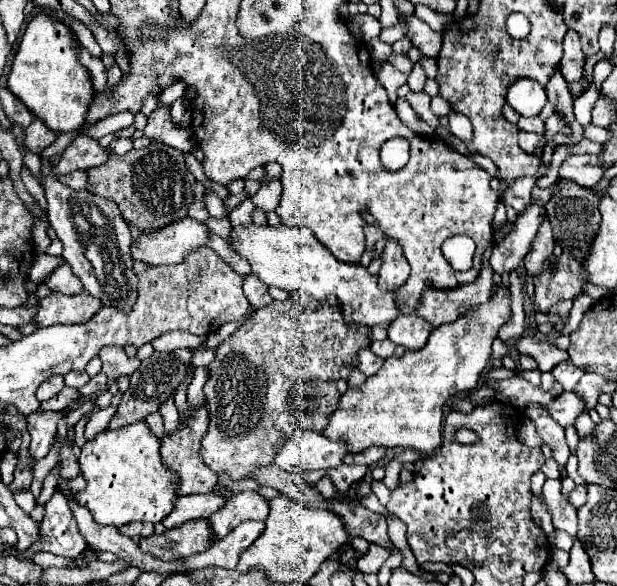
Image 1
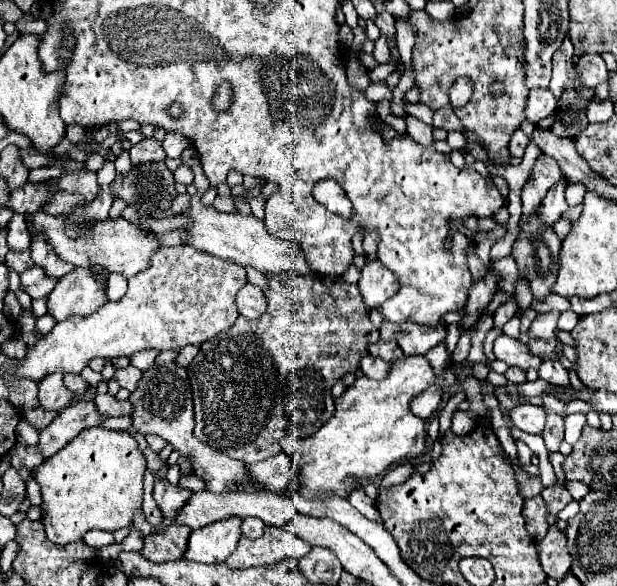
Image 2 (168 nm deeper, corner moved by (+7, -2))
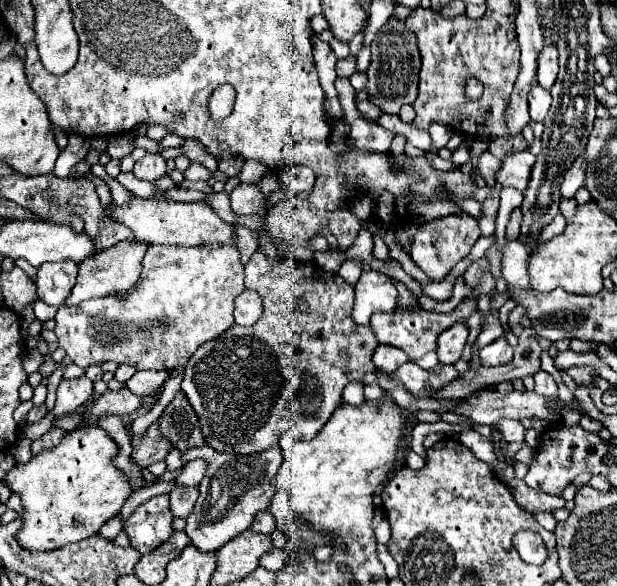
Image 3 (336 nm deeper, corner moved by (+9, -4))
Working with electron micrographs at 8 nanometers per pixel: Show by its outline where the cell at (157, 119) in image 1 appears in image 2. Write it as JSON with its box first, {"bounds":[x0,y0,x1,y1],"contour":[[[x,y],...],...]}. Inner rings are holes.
{"bounds":[130,137,166,167],"contour":[[[148,137],[148,139],[144,139],[142,143],[138,143],[138,145],[134,145],[130,149],[130,159],[132,159],[132,165],[138,167],[142,163],[164,161],[166,159],[166,153],[164,153],[162,145],[154,137]]]}

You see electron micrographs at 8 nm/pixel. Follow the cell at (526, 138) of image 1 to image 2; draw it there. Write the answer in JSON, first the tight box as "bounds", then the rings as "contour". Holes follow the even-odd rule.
{"bounds":[510,129,530,157],"contour":[[[518,129],[510,139],[510,157],[522,157],[528,141],[530,141],[530,137],[522,129]]]}

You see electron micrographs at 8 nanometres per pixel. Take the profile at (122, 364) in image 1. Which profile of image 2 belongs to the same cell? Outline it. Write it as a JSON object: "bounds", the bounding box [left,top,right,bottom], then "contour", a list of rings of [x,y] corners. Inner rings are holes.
{"bounds":[114,365,142,391],"contour":[[[128,365],[126,369],[116,371],[114,377],[116,377],[116,381],[120,383],[120,387],[132,391],[132,389],[136,389],[136,383],[142,379],[142,371],[136,369],[136,367],[132,367],[132,365]]]}

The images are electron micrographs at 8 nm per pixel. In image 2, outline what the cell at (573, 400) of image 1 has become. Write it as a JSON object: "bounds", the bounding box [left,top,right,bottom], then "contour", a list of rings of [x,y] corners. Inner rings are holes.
{"bounds":[510,405,546,435],"contour":[[[518,405],[510,411],[512,423],[526,433],[540,435],[546,424],[546,415],[540,407],[534,405]]]}

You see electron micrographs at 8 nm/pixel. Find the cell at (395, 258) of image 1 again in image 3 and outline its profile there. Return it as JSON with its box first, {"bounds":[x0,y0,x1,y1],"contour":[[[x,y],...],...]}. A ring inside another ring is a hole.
{"bounds":[352,271,398,325],"contour":[[[364,271],[356,283],[356,301],[352,317],[360,325],[368,325],[374,311],[392,311],[396,307],[398,291],[394,281],[380,271]]]}

